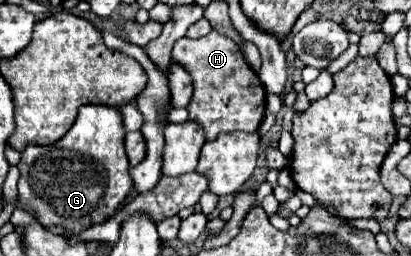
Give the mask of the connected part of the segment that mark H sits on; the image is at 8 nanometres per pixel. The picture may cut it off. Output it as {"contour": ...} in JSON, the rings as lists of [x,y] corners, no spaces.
{"contour":[[[215,30],[197,40],[183,36],[173,46],[171,62],[183,66],[193,78],[193,98],[187,110],[189,120],[205,130],[205,140],[213,140],[217,134],[231,130],[257,132],[265,116],[265,88],[233,40]]]}

